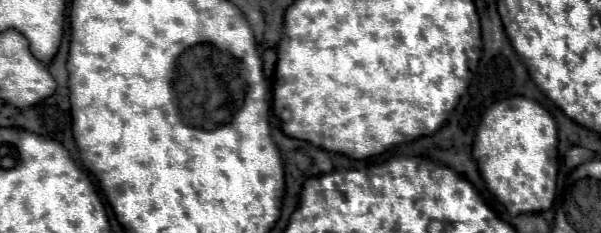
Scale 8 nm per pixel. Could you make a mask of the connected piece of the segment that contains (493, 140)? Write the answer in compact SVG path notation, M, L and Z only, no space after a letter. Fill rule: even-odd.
M514 96L500 100L484 111L472 154L488 190L512 216L518 216L524 212L544 212L552 206L558 174L556 146L556 122L548 110L536 100Z

